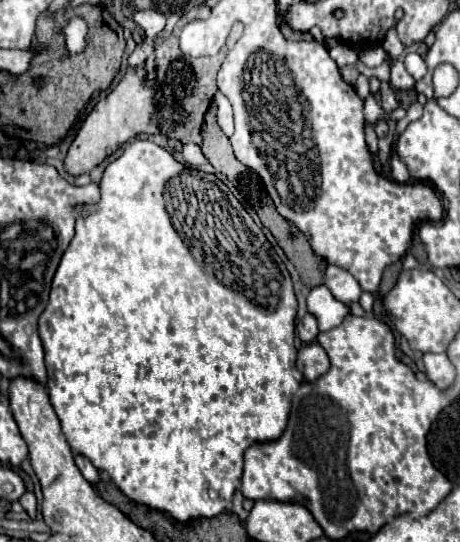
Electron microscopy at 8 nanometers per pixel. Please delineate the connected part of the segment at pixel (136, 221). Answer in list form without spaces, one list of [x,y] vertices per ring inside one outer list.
[[[129,142],[123,154],[105,168],[99,188],[101,200],[97,204],[77,208],[75,238],[61,258],[59,270],[53,278],[49,304],[39,318],[39,336],[45,350],[49,378],[47,392],[51,406],[61,422],[73,454],[87,456],[97,470],[107,472],[125,496],[137,504],[167,512],[179,522],[213,518],[227,510],[235,490],[239,488],[243,452],[255,442],[271,442],[283,434],[291,408],[291,394],[297,392],[299,380],[303,380],[303,374],[299,374],[295,366],[297,350],[293,342],[297,298],[291,276],[273,246],[267,242],[263,230],[253,222],[247,210],[215,174],[205,174],[179,164],[155,142]]]

